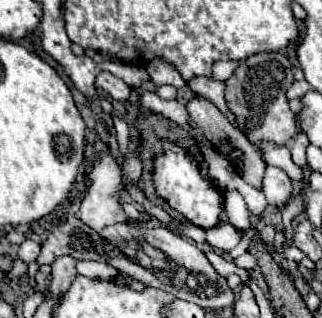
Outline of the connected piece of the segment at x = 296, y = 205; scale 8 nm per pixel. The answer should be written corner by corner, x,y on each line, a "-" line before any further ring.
297,195
297,197
293,197
285,207
283,207
283,223
285,223
285,237
287,237
287,243
291,245
291,219
295,219
301,211
303,211
303,197
301,195

